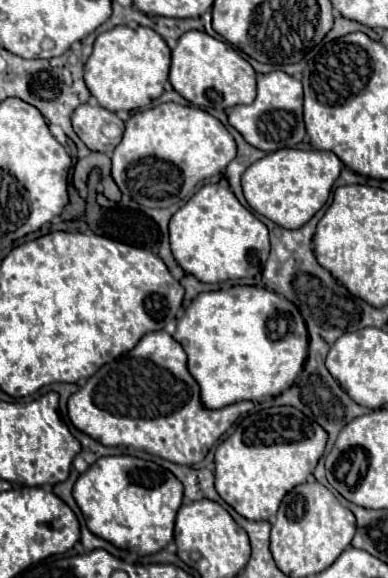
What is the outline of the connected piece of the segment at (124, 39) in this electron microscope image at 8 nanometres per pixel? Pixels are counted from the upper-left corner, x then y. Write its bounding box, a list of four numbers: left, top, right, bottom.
[84,26,170,110]

